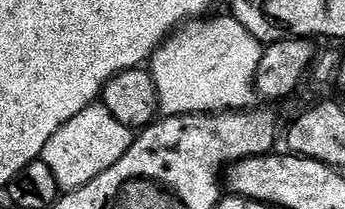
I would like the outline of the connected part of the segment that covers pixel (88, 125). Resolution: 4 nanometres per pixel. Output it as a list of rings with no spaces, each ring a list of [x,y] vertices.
[[[92,106],[75,116],[69,123],[65,123],[55,132],[53,138],[43,147],[42,160],[53,171],[62,189],[74,190],[88,184],[93,178],[100,176],[111,165],[115,165],[128,149],[131,148],[133,139],[132,129],[123,123],[117,122],[115,118],[102,106]]]

